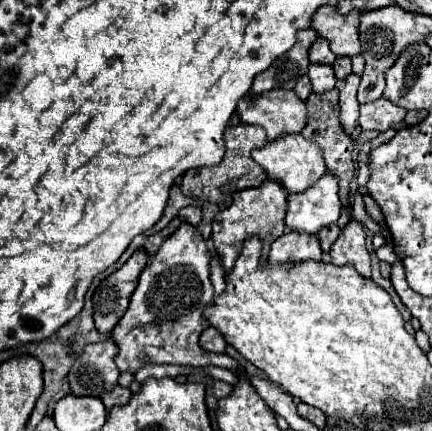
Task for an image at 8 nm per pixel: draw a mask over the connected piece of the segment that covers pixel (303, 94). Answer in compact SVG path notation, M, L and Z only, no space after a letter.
M306 74L298 80L298 84L294 86L294 92L296 92L298 98L302 98L302 100L306 100L306 98L310 96L310 92L312 92L312 84L310 84L310 78L308 78Z

